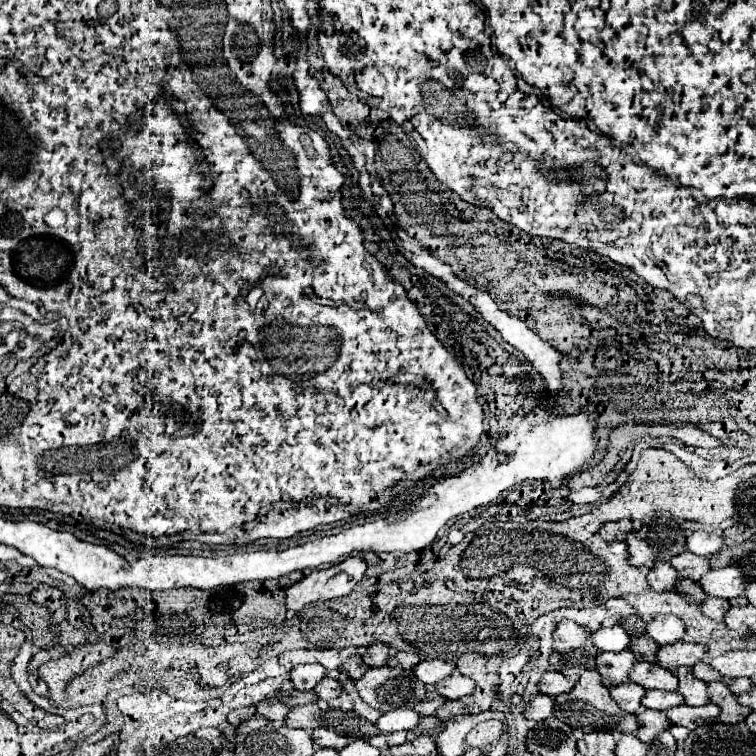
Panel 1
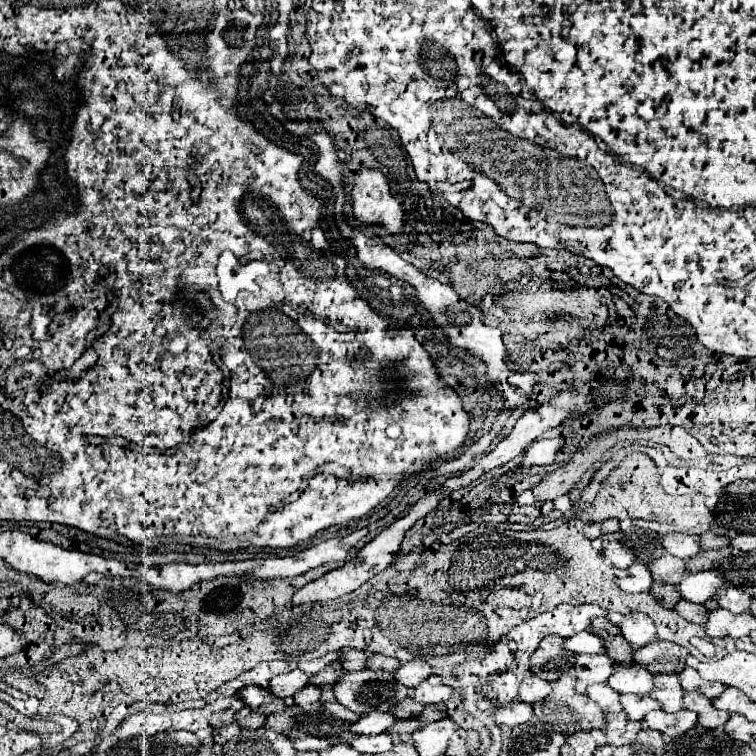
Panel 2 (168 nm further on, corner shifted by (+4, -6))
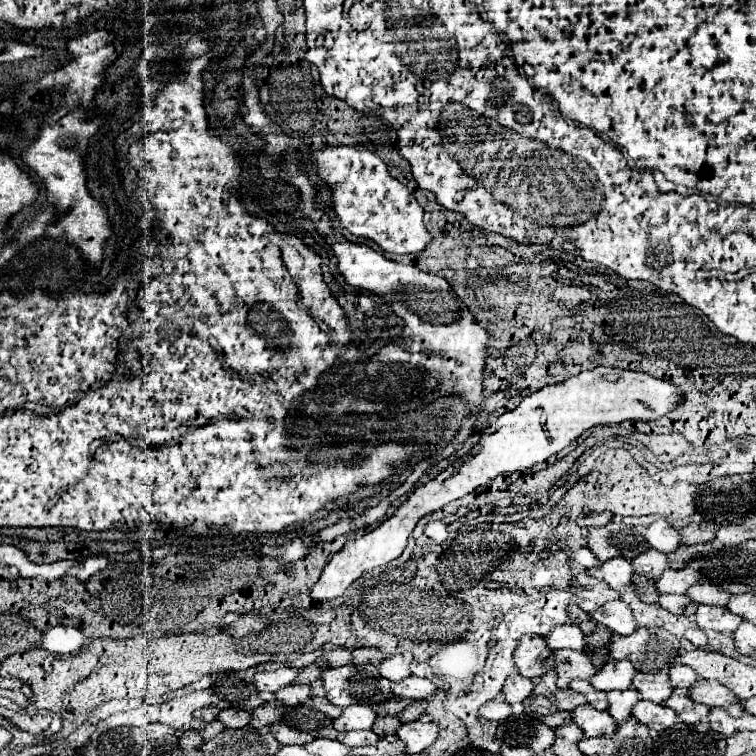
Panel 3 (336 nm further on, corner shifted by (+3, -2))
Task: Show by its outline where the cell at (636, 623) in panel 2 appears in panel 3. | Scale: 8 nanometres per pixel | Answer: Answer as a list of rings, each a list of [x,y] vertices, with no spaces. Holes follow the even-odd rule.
[[[611,601],[599,607],[597,611],[589,613],[597,623],[605,625],[617,635],[631,635],[639,627],[635,621],[635,615],[631,613],[631,607],[623,601]]]

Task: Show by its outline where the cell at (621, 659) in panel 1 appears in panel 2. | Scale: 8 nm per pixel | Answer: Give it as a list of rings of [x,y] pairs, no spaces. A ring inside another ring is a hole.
[[[576,655],[572,669],[576,681],[582,685],[606,683],[614,671],[614,661],[608,655]]]

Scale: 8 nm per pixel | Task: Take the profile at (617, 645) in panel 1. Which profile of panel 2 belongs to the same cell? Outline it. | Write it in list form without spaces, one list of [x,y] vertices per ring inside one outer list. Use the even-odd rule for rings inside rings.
[[[582,631],[582,633],[576,633],[568,639],[564,639],[564,649],[570,649],[572,653],[588,653],[588,655],[598,655],[598,653],[604,653],[604,645],[602,645],[602,639],[588,633],[588,631]]]

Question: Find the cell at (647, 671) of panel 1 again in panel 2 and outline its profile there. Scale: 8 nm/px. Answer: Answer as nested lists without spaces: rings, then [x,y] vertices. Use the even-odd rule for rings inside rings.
[[[616,667],[606,685],[618,693],[648,695],[652,689],[652,675],[642,667]]]

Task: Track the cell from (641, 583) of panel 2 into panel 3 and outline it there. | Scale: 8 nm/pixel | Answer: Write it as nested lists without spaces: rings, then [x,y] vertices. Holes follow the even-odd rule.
[[[615,557],[611,561],[601,563],[599,567],[591,567],[589,569],[589,575],[597,577],[597,579],[603,579],[615,591],[619,591],[621,587],[629,585],[633,573],[635,571],[631,569],[631,561],[629,559],[623,559],[623,557]]]

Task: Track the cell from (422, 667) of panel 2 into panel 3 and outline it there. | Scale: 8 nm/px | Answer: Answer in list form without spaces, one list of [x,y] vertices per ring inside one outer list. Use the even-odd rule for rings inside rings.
[[[409,651],[395,653],[395,655],[389,655],[381,663],[379,673],[381,673],[381,677],[385,677],[389,681],[403,681],[403,679],[411,677],[411,663],[413,663],[413,655]]]

